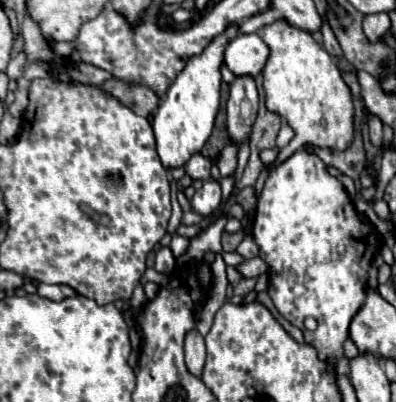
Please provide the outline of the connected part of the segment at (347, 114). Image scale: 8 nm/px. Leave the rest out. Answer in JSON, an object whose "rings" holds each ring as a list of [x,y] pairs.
{"rings":[[[274,21],[260,31],[264,43],[270,47],[264,77],[264,93],[268,111],[284,117],[294,129],[294,139],[280,151],[276,161],[288,159],[304,143],[314,147],[344,151],[354,139],[354,105],[350,87],[344,83],[340,69],[328,51],[314,41],[308,31],[290,27],[284,21]]]}

